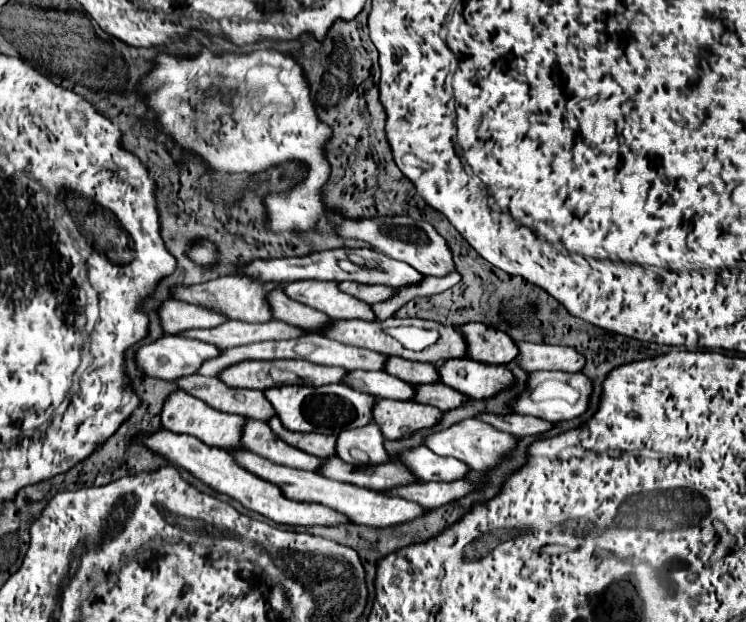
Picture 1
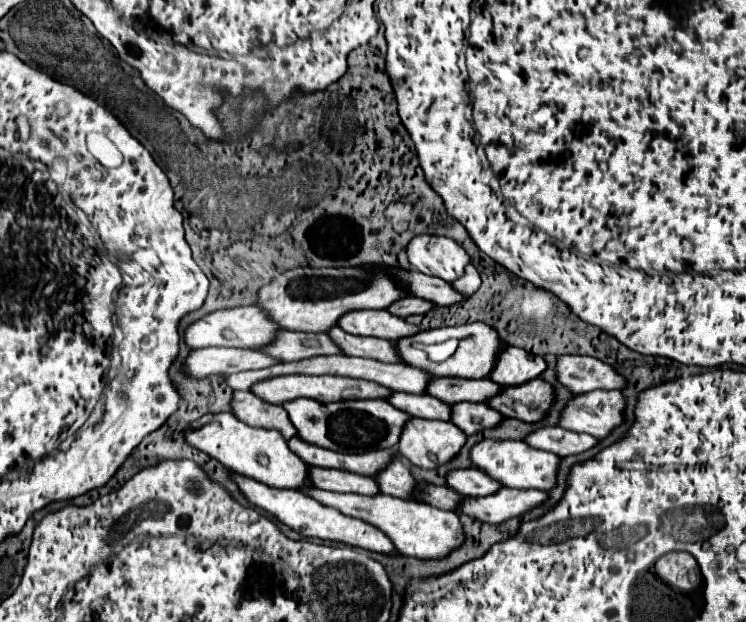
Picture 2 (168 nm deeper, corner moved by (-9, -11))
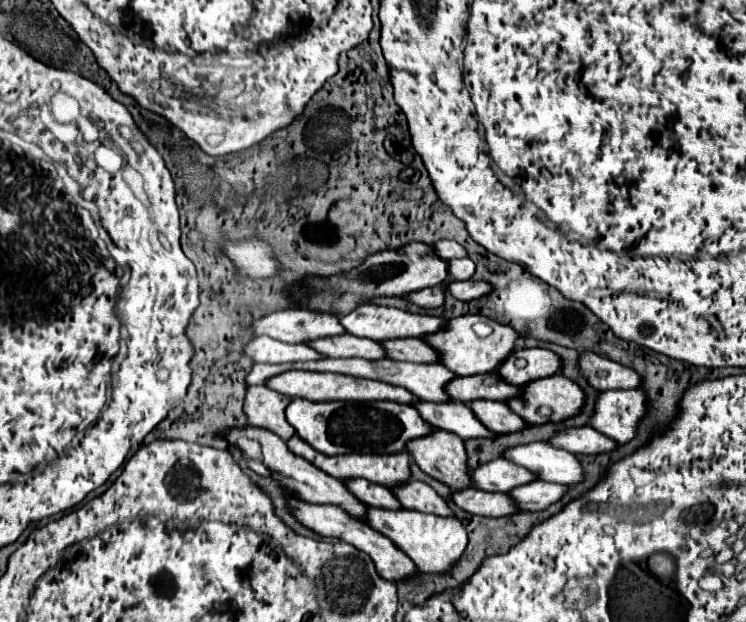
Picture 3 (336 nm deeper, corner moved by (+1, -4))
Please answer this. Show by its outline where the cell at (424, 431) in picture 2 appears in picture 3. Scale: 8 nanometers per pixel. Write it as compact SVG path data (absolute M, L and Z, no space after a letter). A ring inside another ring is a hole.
M439 429L433 433L433 437L421 437L421 441L413 441L413 445L409 445L409 453L421 471L445 483L449 489L463 491L473 487L467 451L457 435L443 433Z

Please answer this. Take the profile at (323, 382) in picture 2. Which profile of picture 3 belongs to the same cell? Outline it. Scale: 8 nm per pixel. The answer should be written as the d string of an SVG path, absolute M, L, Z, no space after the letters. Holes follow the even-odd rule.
M287 371L283 375L277 375L269 379L267 387L273 387L275 391L295 399L309 399L309 401L395 401L395 403L407 403L413 405L421 401L417 395L409 393L403 387L395 387L383 381L371 381L371 379L357 379L349 375L337 375L337 373L311 373L311 371Z

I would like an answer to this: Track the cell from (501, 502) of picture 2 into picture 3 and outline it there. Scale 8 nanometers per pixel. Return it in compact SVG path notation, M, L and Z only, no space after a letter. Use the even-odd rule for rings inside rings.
M533 481L529 485L521 485L521 489L513 489L511 497L517 497L521 511L543 511L549 505L557 503L565 493L567 485L547 483L547 481Z

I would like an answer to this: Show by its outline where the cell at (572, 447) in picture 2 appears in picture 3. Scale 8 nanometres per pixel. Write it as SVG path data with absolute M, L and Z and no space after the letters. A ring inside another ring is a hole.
M579 427L579 429L567 429L553 437L549 441L551 445L571 451L575 455L599 455L599 453L611 453L617 449L617 441L609 439L607 435L595 431L593 427Z

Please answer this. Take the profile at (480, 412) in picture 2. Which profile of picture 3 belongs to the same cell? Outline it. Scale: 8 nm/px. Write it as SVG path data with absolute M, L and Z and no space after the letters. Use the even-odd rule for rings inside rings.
M471 401L469 407L473 409L473 413L477 413L477 419L487 429L493 429L499 435L515 433L515 431L521 431L521 429L529 427L529 423L523 421L521 417L517 417L517 413L513 413L513 409L509 409L509 405L505 405L505 403Z

